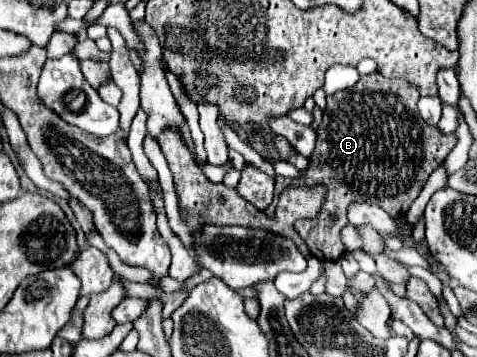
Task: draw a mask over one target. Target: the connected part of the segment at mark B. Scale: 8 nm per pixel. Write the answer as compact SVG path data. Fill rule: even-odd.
M379 72L361 76L359 82L343 92L335 92L333 98L327 96L327 108L323 114L323 122L317 128L315 150L309 158L307 170L297 178L301 184L325 184L327 198L315 220L297 220L295 230L305 238L309 250L319 260L339 260L345 254L345 244L341 240L341 230L347 226L347 208L353 202L367 202L383 208L391 216L403 218L425 186L429 174L445 160L445 156L453 150L457 136L441 134L435 126L425 124L417 112L419 92L407 84L405 80L385 78ZM331 214L337 214L339 220L331 222Z

